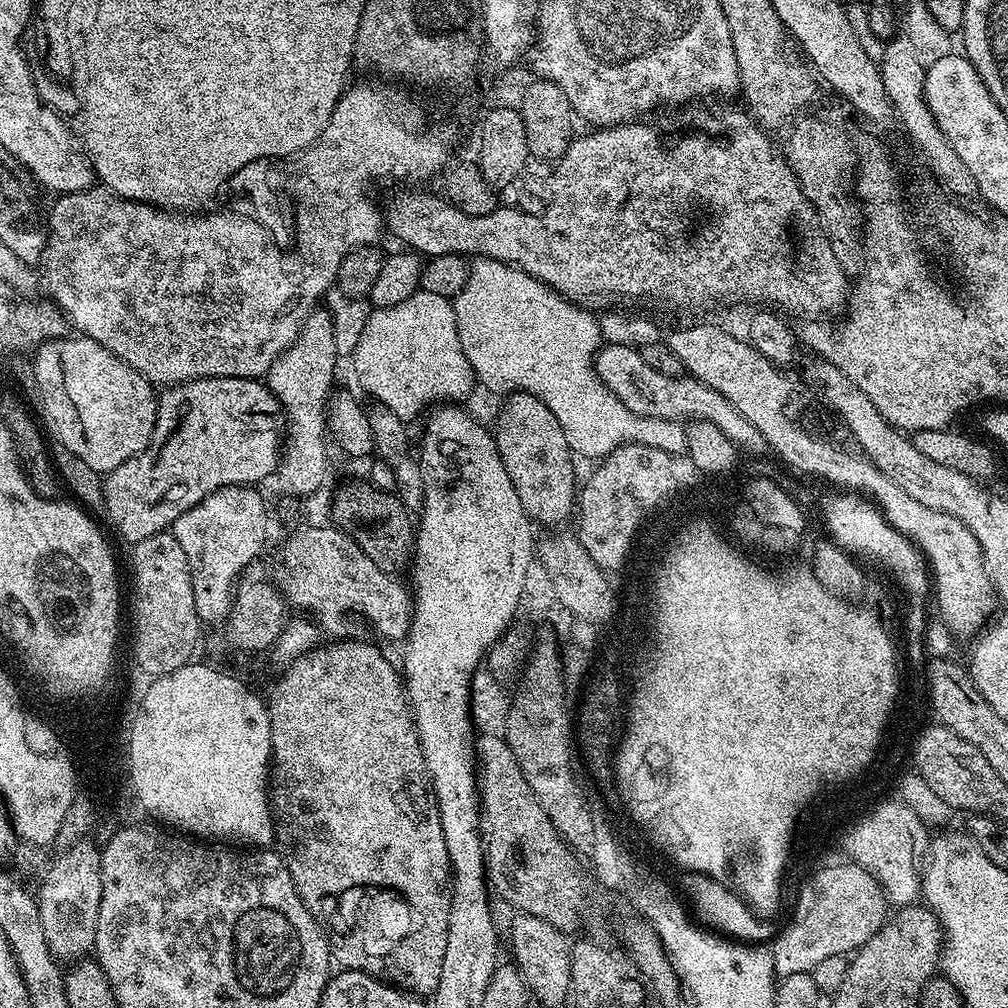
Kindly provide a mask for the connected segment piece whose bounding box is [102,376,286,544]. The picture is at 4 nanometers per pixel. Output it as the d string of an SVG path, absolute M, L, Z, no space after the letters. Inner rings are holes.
M207 376L169 385L157 397L155 430L146 450L105 475L103 509L129 544L167 531L190 506L202 502L202 498L230 486L256 486L259 480L267 476L269 479L280 463L285 432L284 408L267 383L259 379Z

